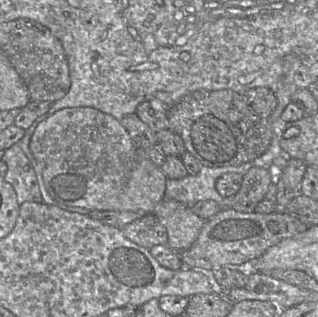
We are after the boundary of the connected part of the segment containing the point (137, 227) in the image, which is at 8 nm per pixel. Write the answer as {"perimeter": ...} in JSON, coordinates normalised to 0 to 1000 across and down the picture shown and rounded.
{"perimeter":[[[484,672],[456,675],[381,726],[399,754],[462,785],[528,770],[525,726]]]}

